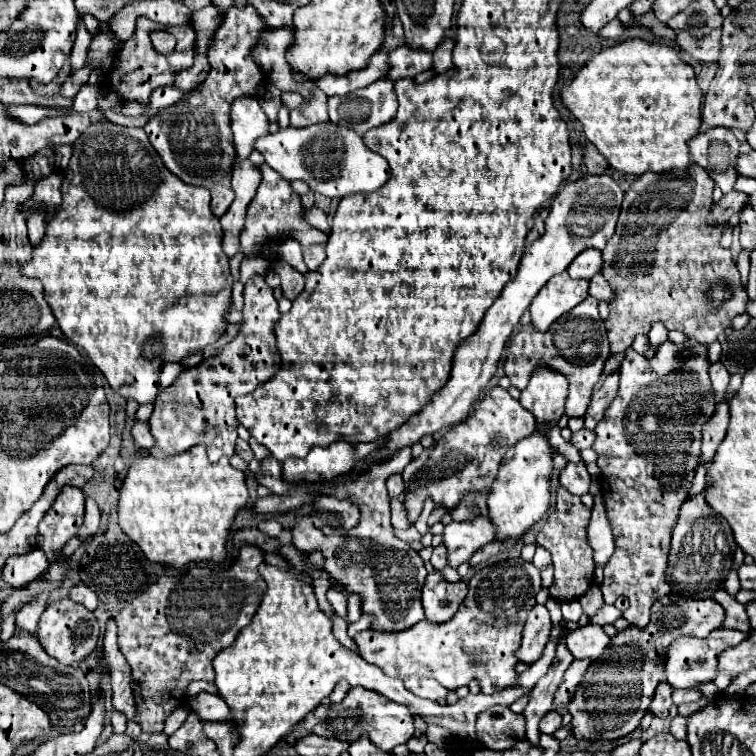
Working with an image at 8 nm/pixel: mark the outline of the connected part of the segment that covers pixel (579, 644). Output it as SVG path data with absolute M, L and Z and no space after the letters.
M587 624L583 628L569 632L565 642L567 642L567 648L571 650L571 654L575 658L597 660L603 654L605 646L611 642L611 638L605 634L605 630L601 626L589 626Z

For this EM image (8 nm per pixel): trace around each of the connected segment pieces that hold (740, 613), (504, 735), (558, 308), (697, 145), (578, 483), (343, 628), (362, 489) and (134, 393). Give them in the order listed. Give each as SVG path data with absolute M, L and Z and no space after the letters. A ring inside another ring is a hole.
M721 588L721 590L717 590L717 594L713 594L713 598L725 608L723 628L735 628L735 630L741 630L741 632L745 632L745 634L751 632L745 606L739 604L739 602L735 600L735 596L731 596L727 590Z
M493 706L479 714L477 718L477 736L489 750L511 750L525 734L525 716L515 714L509 706Z
M567 274L553 276L533 298L529 310L533 318L533 326L537 330L549 330L549 326L567 314L573 306L587 298L587 280L573 280Z
M711 128L689 140L691 162L707 170L723 194L731 192L737 182L735 162L739 158L739 142L729 128Z
M567 464L561 474L559 474L559 480L561 480L561 486L565 486L571 494L575 496L583 496L589 492L589 486L591 486L591 476L589 472L585 470L585 464Z
M331 614L329 618L331 618L331 622L333 622L333 636L337 638L337 642L341 642L343 646L355 650L355 642L347 636L347 620L339 618L337 614Z
M405 446L387 460L361 458L353 472L337 476L329 482L313 482L313 488L317 486L319 492L335 498L347 498L361 510L361 522L357 528L349 530L349 534L323 536L321 530L313 526L309 516L301 516L295 528L291 528L291 544L301 552L321 550L325 556L325 568L329 576L333 580L339 580L347 588L347 592L361 594L363 612L375 616L373 630L381 632L405 630L425 618L421 608L421 586L425 582L427 570L423 566L421 556L415 550L411 550L409 544L397 540L397 536L393 534L391 504L385 488L385 480L391 474L401 474L403 468L411 462L411 458L411 448ZM379 546L385 546L385 550L377 550Z
M97 122L87 128L87 132L81 134L81 138L75 142L73 156L61 186L63 202L59 210L55 210L55 218L47 224L47 238L33 250L33 258L21 266L21 274L29 278L39 278L45 288L45 298L47 304L53 310L53 316L57 318L65 338L69 342L75 342L81 346L89 360L105 374L109 386L113 392L117 392L123 398L133 398L139 404L151 404L157 394L159 394L159 374L165 362L179 362L191 354L203 352L209 344L217 342L229 322L227 322L227 312L231 308L231 286L233 286L233 276L229 270L229 258L223 252L223 228L217 218L213 218L209 202L211 194L203 186L191 186L181 182L173 172L165 168L161 162L161 156L157 150L153 150L147 134L143 128L131 128L131 126L119 126L113 122Z

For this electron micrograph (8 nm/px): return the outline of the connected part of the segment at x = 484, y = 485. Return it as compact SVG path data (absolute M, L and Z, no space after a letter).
M495 386L487 390L483 400L475 404L469 418L465 418L465 422L457 422L453 430L447 430L441 436L427 466L417 476L417 480L409 484L409 492L405 494L403 502L409 512L409 522L413 524L417 520L427 496L433 498L435 504L445 504L449 510L453 510L465 492L489 490L505 450L535 430L537 420L533 414L529 414L529 410L525 410L519 400L511 398L505 388Z

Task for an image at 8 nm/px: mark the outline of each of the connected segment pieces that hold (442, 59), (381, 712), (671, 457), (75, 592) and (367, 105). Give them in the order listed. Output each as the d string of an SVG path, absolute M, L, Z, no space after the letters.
M447 38L447 40L443 40L441 46L433 52L433 70L435 70L437 74L447 72L447 70L453 66L453 62L451 62L453 46L455 46L455 40Z
M361 686L351 688L347 692L347 696L343 698L343 702L331 704L329 708L327 708L327 704L321 704L313 714L319 720L317 726L313 728L315 734L339 738L345 742L355 742L357 738L367 734L375 746L379 746L381 750L387 750L387 752L391 752L397 744L405 744L415 732L415 720L409 714L407 706L391 702L385 696L381 696L373 690L365 690Z
M663 342L651 358L629 348L621 364L617 396L595 428L597 440L593 450L599 454L597 466L601 468L601 496L605 500L615 536L615 552L605 564L601 592L607 604L613 604L619 596L629 598L631 606L625 612L625 620L631 626L645 626L649 622L651 604L661 596L671 594L671 586L665 580L669 530L677 524L677 514L689 496L691 482L699 466L697 458L701 454L701 430L705 420L709 420L715 412L715 392L709 380L711 362L707 348L703 344L693 344L691 348L693 358L681 358L681 346L673 342Z
M79 582L77 586L71 588L69 598L79 602L79 604L83 604L87 610L95 610L97 608L97 594L87 584L83 584L83 582Z
M381 78L365 88L361 96L345 94L329 98L329 120L335 126L345 126L363 136L367 130L389 122L397 112L393 82Z

